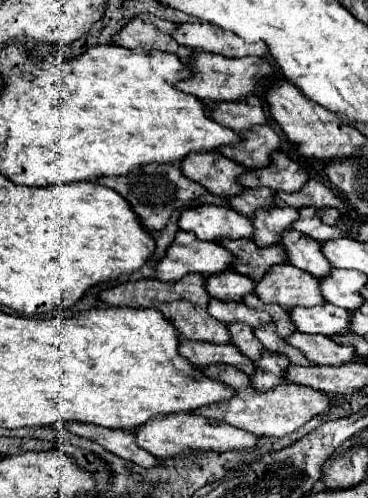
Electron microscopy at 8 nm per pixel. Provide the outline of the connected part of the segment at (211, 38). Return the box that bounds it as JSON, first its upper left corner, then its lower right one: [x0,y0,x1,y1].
[173,23,269,57]

